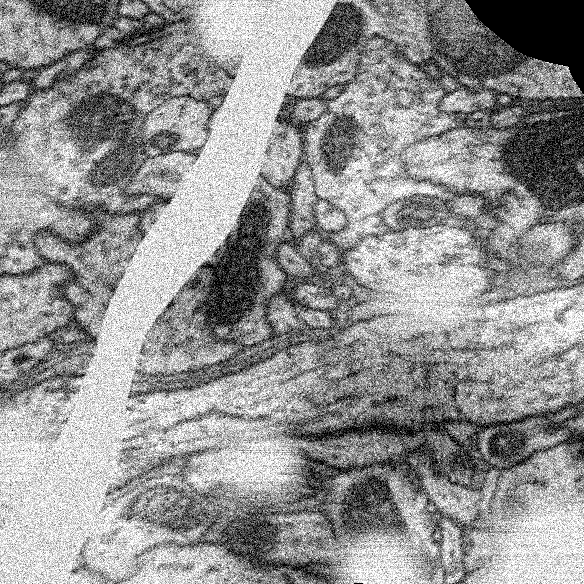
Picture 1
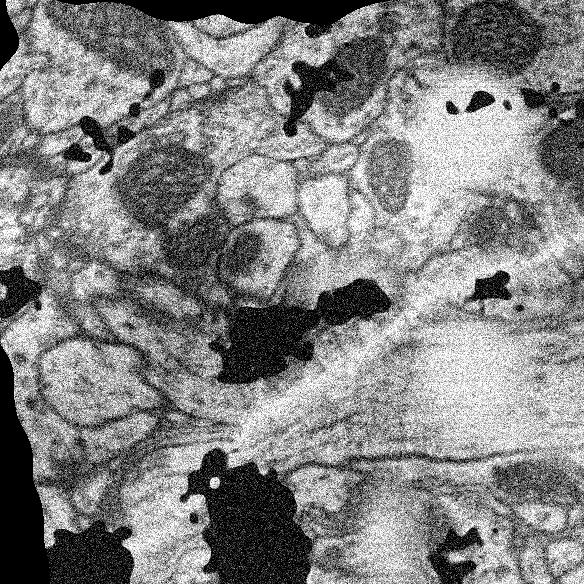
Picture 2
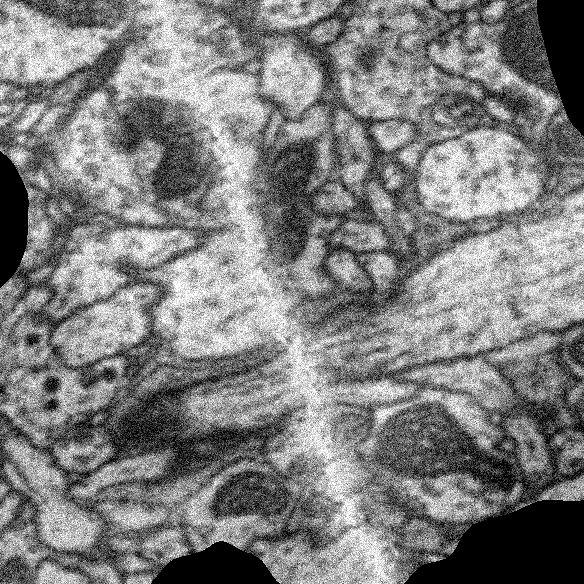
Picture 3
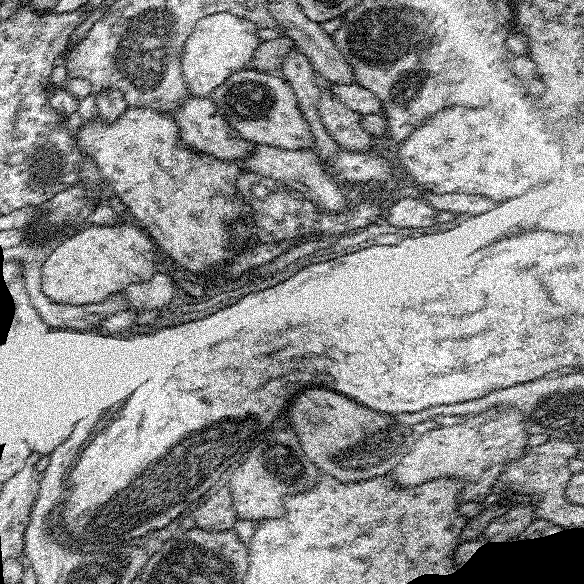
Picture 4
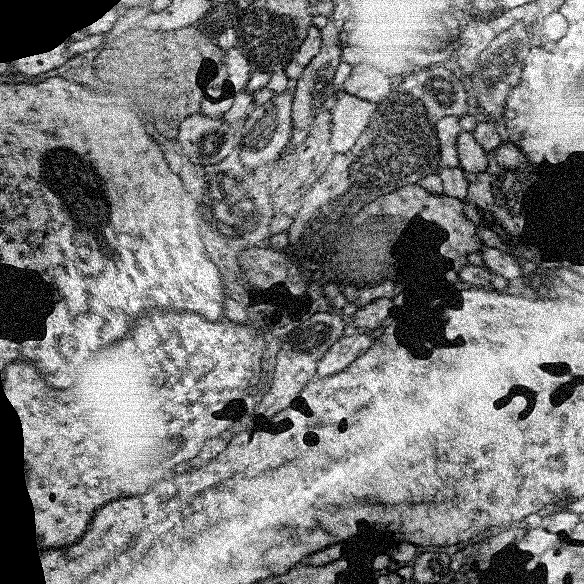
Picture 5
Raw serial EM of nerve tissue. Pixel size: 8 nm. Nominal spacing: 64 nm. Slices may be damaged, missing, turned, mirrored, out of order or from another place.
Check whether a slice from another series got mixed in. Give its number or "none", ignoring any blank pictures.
5

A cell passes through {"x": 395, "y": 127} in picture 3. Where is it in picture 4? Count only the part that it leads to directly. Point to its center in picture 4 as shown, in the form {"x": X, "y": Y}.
{"x": 363, "y": 102}

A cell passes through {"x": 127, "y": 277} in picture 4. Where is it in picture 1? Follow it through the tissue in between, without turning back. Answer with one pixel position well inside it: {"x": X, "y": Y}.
{"x": 12, "y": 311}

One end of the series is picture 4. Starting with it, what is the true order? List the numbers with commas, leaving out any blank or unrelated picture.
4, 2, 1, 3

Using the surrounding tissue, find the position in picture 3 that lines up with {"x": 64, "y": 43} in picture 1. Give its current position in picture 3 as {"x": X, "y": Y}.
{"x": 85, "y": 43}

